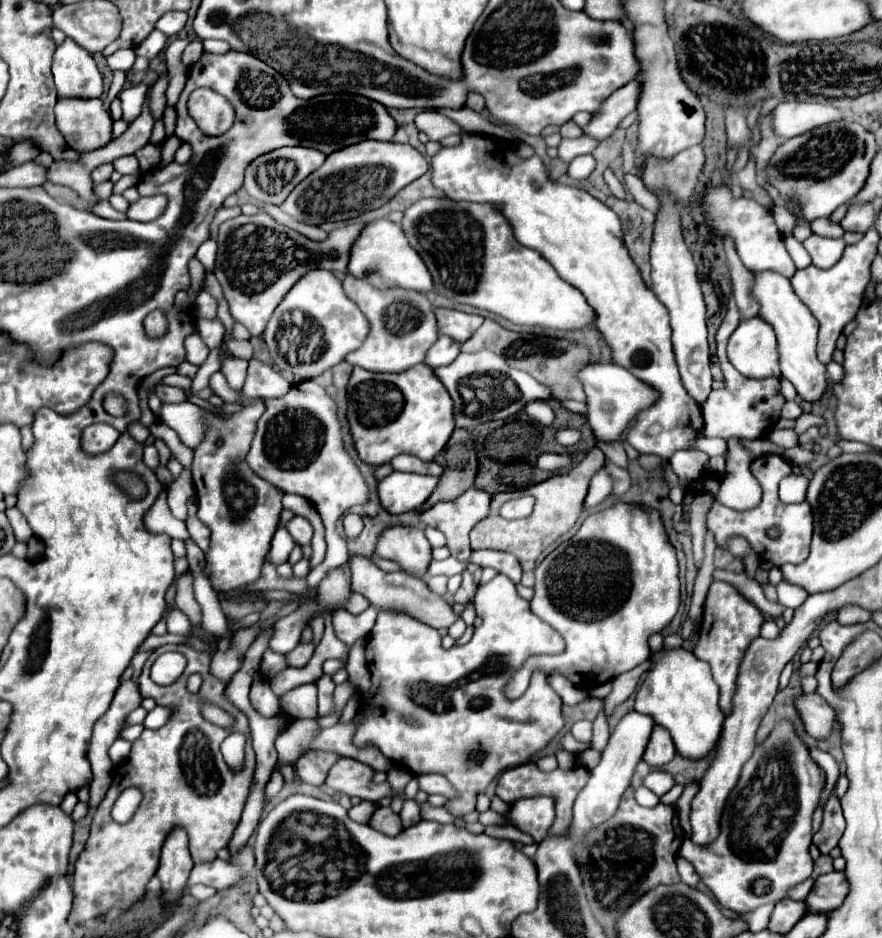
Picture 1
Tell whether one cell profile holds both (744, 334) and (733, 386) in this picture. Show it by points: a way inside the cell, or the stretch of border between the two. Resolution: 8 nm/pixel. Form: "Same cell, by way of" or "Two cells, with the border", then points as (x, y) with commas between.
Two cells, with the border (741, 321), (740, 325), (729, 337), (727, 345), (727, 357), (732, 366), (746, 378), (756, 380), (766, 378), (780, 379)

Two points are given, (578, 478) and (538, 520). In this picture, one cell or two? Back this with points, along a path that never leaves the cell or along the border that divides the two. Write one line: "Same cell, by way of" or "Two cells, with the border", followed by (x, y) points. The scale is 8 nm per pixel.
Same cell, by way of (556, 496)

